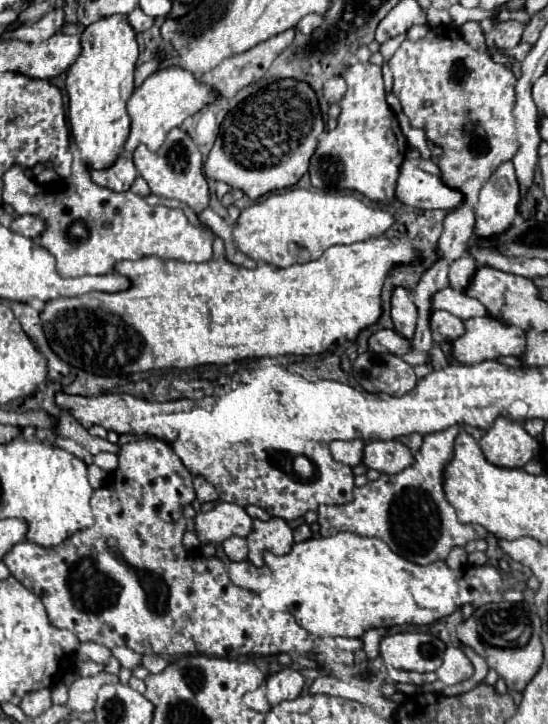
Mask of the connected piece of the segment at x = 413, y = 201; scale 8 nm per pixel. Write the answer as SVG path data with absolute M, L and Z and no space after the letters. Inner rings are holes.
M408 159L400 165L396 181L396 199L414 209L444 209L450 211L462 203L462 193L446 187L440 177L424 173Z

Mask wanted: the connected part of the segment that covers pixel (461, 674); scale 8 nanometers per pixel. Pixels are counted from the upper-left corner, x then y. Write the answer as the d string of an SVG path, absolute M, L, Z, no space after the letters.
M448 647L446 653L444 653L444 663L436 671L438 679L444 685L462 683L462 681L470 679L472 673L474 673L474 667L472 667L470 659L464 655L464 651L460 647Z

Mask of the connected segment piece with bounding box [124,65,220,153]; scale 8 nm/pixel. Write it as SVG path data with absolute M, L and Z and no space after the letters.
M176 65L158 69L142 85L138 85L132 97L128 99L132 129L124 149L132 153L140 143L144 143L150 151L158 151L158 147L162 147L164 137L168 135L170 129L180 127L188 115L198 113L202 107L214 103L216 99L220 99L220 93L214 87L198 81L190 71Z

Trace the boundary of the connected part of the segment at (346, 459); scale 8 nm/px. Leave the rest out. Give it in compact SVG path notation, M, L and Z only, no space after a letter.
M354 439L354 441L334 441L330 443L330 451L336 461L346 463L350 467L356 467L362 463L364 457L364 439Z

